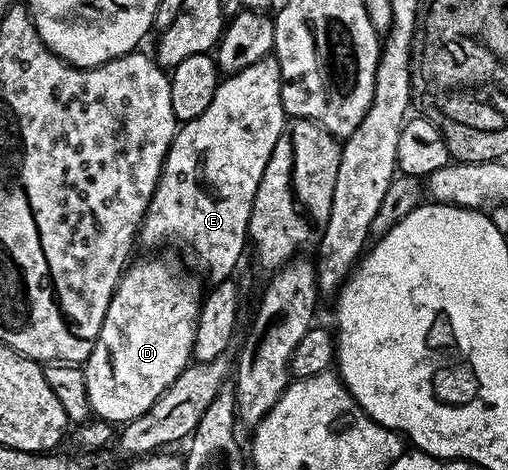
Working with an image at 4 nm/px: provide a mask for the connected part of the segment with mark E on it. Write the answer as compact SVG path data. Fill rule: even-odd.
M276 57L264 58L255 64L251 64L251 68L243 68L243 72L222 77L217 83L217 91L211 100L211 104L207 104L207 112L203 112L203 116L199 116L195 120L184 123L178 129L175 137L173 137L173 143L167 152L165 163L161 169L161 179L151 196L145 218L141 222L139 231L140 245L186 246L197 257L198 264L209 269L210 279L220 280L230 277L234 273L232 270L236 268L237 261L241 258L241 253L244 250L246 253L247 239L249 237L249 217L251 216L251 208L255 200L255 192L259 188L259 180L263 176L263 168L267 168L267 160L271 160L271 152L275 148L279 136L285 131L286 121L287 115L283 108L283 96L281 95L281 73L279 72L279 64Z

